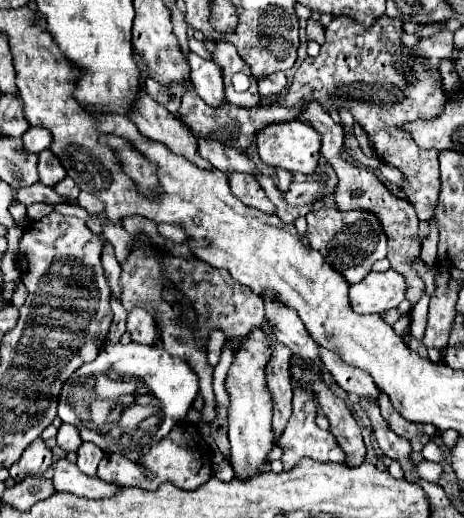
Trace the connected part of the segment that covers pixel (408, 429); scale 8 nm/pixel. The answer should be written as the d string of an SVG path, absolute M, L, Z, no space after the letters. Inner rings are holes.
M385 395L379 397L379 409L381 409L381 415L383 419L389 423L389 427L399 435L399 437L405 437L405 439L411 439L415 435L427 435L427 437L435 437L437 435L437 427L435 425L429 425L429 423L413 423L413 421L407 421L403 419L391 405L389 399L385 399Z

